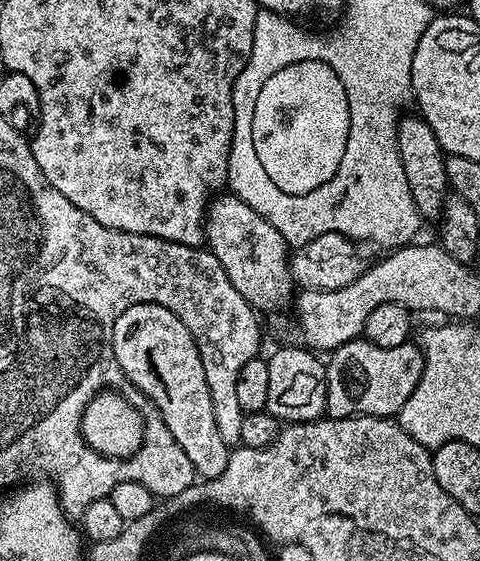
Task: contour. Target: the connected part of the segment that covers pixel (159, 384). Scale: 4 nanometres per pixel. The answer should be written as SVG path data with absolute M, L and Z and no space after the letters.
M161 304L130 306L114 322L112 349L126 378L162 414L166 430L174 434L174 442L190 458L197 477L200 480L218 478L226 470L230 445L222 442L222 434L218 434L212 391L206 382L206 370L202 370L202 354L182 318Z

